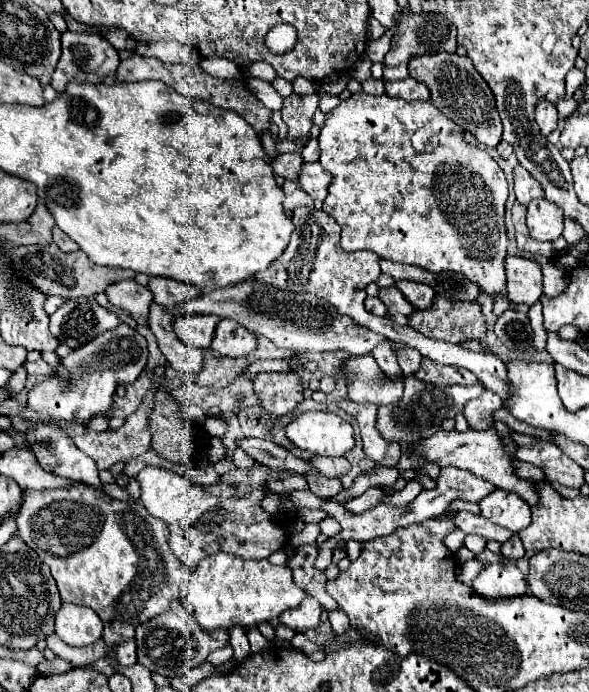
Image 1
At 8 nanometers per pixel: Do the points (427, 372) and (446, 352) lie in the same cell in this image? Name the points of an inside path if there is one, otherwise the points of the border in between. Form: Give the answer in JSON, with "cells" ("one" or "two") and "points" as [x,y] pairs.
{"cells":"two","points":[[423,358],[428,358],[444,365],[457,365],[469,369],[476,375],[479,382]]}

